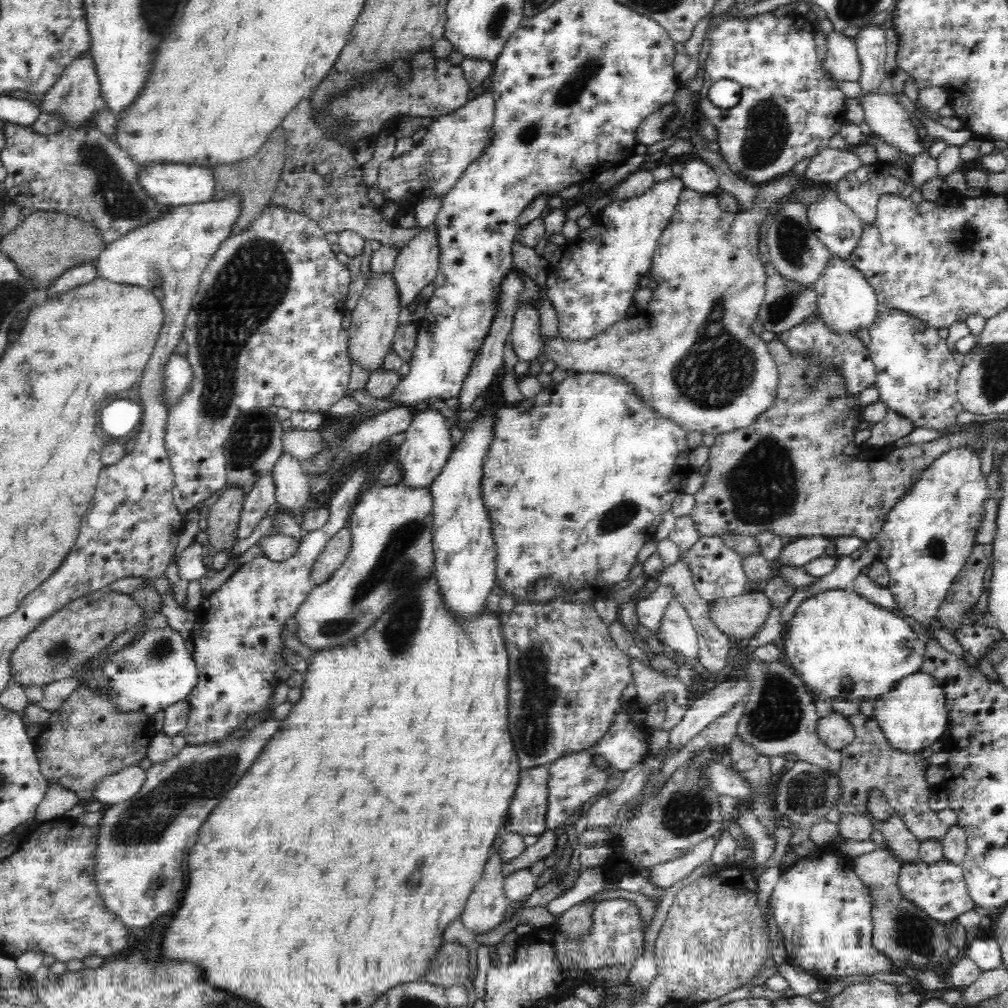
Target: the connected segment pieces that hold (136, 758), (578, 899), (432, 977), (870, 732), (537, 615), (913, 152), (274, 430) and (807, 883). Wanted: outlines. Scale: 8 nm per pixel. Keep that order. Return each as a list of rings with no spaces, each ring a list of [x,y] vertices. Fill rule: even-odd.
[[[79,687],[70,693],[69,698],[41,725],[38,737],[32,740],[37,754],[39,769],[48,786],[60,785],[74,793],[79,798],[93,798],[96,787],[106,775],[120,772],[129,766],[139,766],[140,761],[147,757],[148,746],[160,730],[154,727],[154,715],[142,714],[142,711],[122,711],[110,697],[100,697],[94,694],[90,687]]]
[[[594,866],[583,869],[574,883],[572,888],[568,887],[566,892],[562,891],[548,903],[546,907],[550,913],[559,917],[575,904],[582,903],[589,895],[607,889],[609,882],[603,867]]]
[[[443,944],[431,960],[431,969],[425,974],[428,982],[444,988],[454,985],[465,987],[470,978],[468,950],[460,944]]]
[[[859,712],[846,718],[854,729],[855,738],[840,751],[840,768],[836,774],[839,779],[839,796],[835,801],[838,813],[841,816],[865,815],[868,812],[870,793],[878,791],[886,797],[889,806],[918,840],[933,838],[942,841],[949,828],[940,821],[938,812],[929,808],[928,800],[935,787],[926,781],[926,770],[931,764],[923,759],[922,751],[908,755],[892,749],[874,717]]]
[[[556,597],[553,601],[534,603],[530,601],[522,601],[515,604],[509,615],[502,622],[502,639],[506,646],[506,655],[508,655],[509,668],[509,704],[507,705],[509,730],[511,738],[513,738],[513,748],[521,769],[530,769],[536,766],[550,765],[554,760],[558,760],[564,754],[580,753],[582,750],[590,749],[596,745],[609,730],[613,724],[615,715],[621,708],[620,697],[622,691],[628,684],[632,683],[632,672],[630,671],[630,657],[628,653],[616,648],[616,644],[612,642],[608,628],[604,626],[602,618],[596,614],[596,610],[592,606],[586,606],[586,603],[578,603],[572,601],[564,601],[562,597]]]
[[[884,94],[861,97],[866,124],[890,146],[914,158],[925,149],[925,141],[912,125],[907,106]]]
[[[268,407],[240,412],[225,442],[227,484],[241,488],[245,494],[250,492],[260,478],[272,471],[278,456],[283,453],[282,435],[281,420]]]
[[[835,845],[820,846],[800,857],[793,865],[784,869],[773,888],[768,904],[774,922],[784,937],[786,962],[803,968],[819,982],[830,977],[840,978],[856,974],[873,975],[878,972],[890,974],[892,962],[873,947],[871,918],[873,899],[869,887],[855,874],[854,860],[850,857],[837,856],[838,850]]]

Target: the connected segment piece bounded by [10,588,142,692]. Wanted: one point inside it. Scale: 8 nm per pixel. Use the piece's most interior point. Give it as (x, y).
(52, 651)

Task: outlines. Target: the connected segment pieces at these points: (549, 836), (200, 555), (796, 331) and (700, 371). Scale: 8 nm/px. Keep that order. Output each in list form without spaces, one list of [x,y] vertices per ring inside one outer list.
[[[545,829],[545,831],[539,835],[538,841],[526,847],[520,856],[513,858],[510,862],[502,863],[500,873],[506,878],[516,870],[531,867],[536,860],[545,858],[550,854],[553,848],[555,848],[556,840],[553,829]]]
[[[192,543],[182,553],[177,562],[178,576],[192,582],[200,580],[208,570],[212,569],[212,551],[199,543]]]
[[[822,318],[814,324],[798,324],[790,328],[790,330],[777,336],[779,341],[794,353],[811,353],[815,360],[830,364],[833,370],[840,370],[843,380],[845,380],[845,388],[851,394],[862,392],[866,386],[875,384],[877,370],[875,369],[872,358],[869,355],[869,349],[864,347],[859,338],[855,338],[853,334],[835,334],[827,328]]]
[[[792,174],[762,184],[756,206],[739,213],[721,210],[713,194],[696,193],[683,185],[682,200],[655,246],[650,274],[658,287],[649,308],[638,310],[634,318],[622,319],[586,342],[558,337],[547,340],[543,353],[563,369],[622,378],[656,413],[677,422],[686,432],[698,430],[718,435],[750,425],[772,404],[778,386],[778,371],[768,346],[750,330],[764,300],[767,279],[765,265],[758,260],[759,229],[769,209],[783,196],[790,195],[798,184],[800,175]]]

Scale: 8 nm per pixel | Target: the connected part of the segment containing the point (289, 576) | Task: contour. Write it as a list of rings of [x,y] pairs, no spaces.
[[[366,464],[362,466],[356,466],[351,473],[349,474],[349,479],[343,484],[343,486],[337,490],[334,496],[330,500],[330,507],[328,509],[328,520],[326,520],[326,524],[322,526],[322,528],[318,530],[313,530],[312,532],[308,532],[304,534],[303,539],[301,540],[298,550],[295,552],[295,555],[292,558],[283,560],[283,561],[273,561],[269,558],[266,558],[264,555],[257,556],[250,560],[250,562],[244,563],[238,567],[238,569],[228,578],[226,582],[224,582],[218,590],[212,591],[212,593],[206,595],[204,597],[203,602],[200,604],[199,608],[196,609],[196,618],[194,626],[191,630],[190,640],[192,641],[194,650],[192,652],[193,659],[195,660],[195,664],[198,667],[198,684],[196,687],[188,694],[186,702],[189,705],[189,716],[187,720],[186,728],[183,730],[182,736],[186,739],[186,743],[188,746],[204,746],[206,743],[218,743],[222,742],[224,738],[232,737],[232,734],[237,728],[240,728],[245,722],[254,718],[254,716],[260,716],[260,714],[265,714],[262,720],[258,723],[266,722],[270,719],[273,719],[274,709],[270,707],[272,704],[272,693],[274,693],[274,688],[276,686],[280,686],[280,679],[277,678],[276,673],[278,670],[284,668],[286,666],[286,659],[283,655],[283,650],[286,648],[285,640],[282,636],[282,631],[286,629],[286,620],[288,618],[292,618],[297,613],[299,606],[306,600],[306,597],[310,594],[310,591],[313,589],[311,580],[310,580],[310,572],[314,566],[314,562],[318,558],[318,555],[322,552],[322,549],[327,546],[327,542],[334,538],[335,534],[346,527],[346,520],[348,520],[348,516],[350,516],[350,510],[353,509],[354,503],[358,500],[358,493],[360,493],[360,488],[364,486],[364,482],[366,482],[366,478],[368,478]]]

